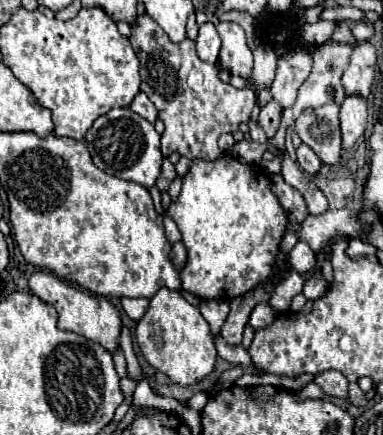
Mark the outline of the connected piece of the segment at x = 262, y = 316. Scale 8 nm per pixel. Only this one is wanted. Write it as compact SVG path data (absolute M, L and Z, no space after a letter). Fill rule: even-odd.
M262 302L262 304L258 304L258 306L252 310L252 314L250 314L250 326L252 326L254 330L264 328L264 326L272 324L274 316L276 316L276 310L274 310L268 302Z

